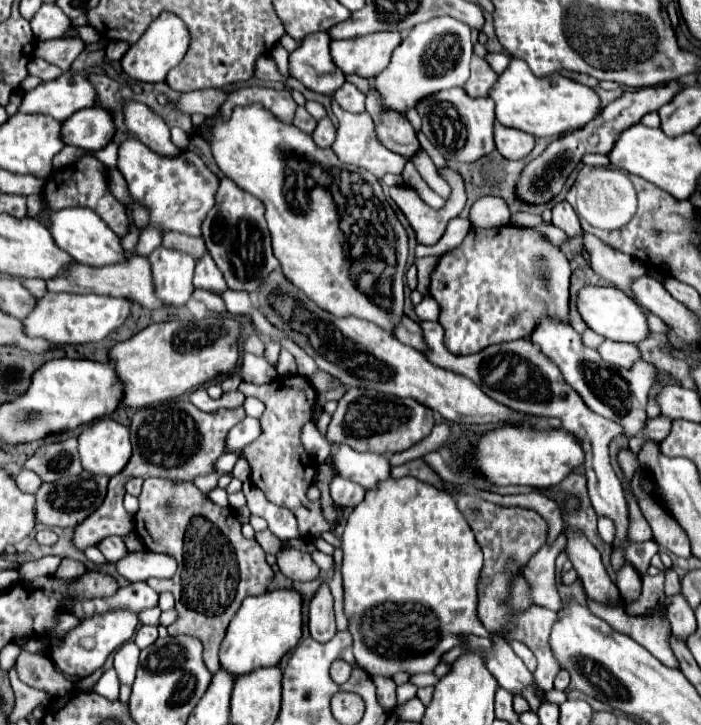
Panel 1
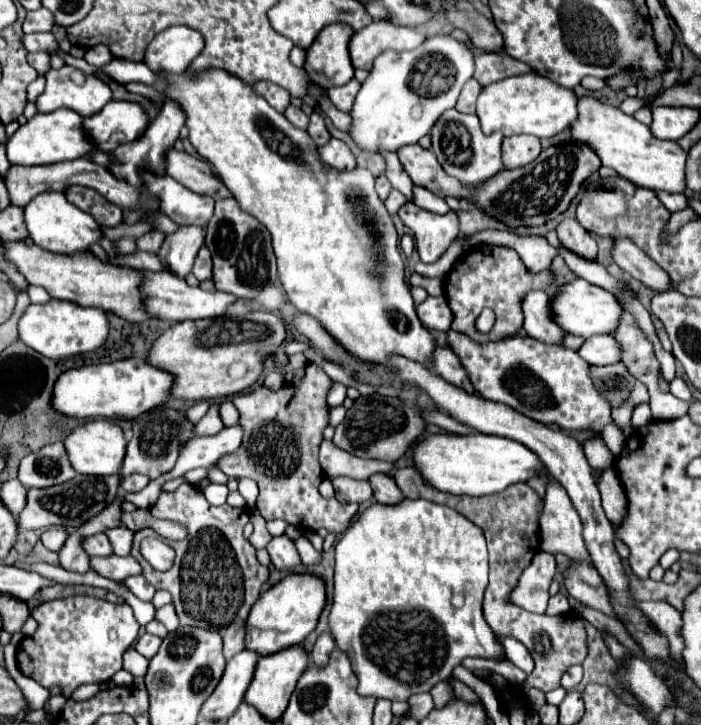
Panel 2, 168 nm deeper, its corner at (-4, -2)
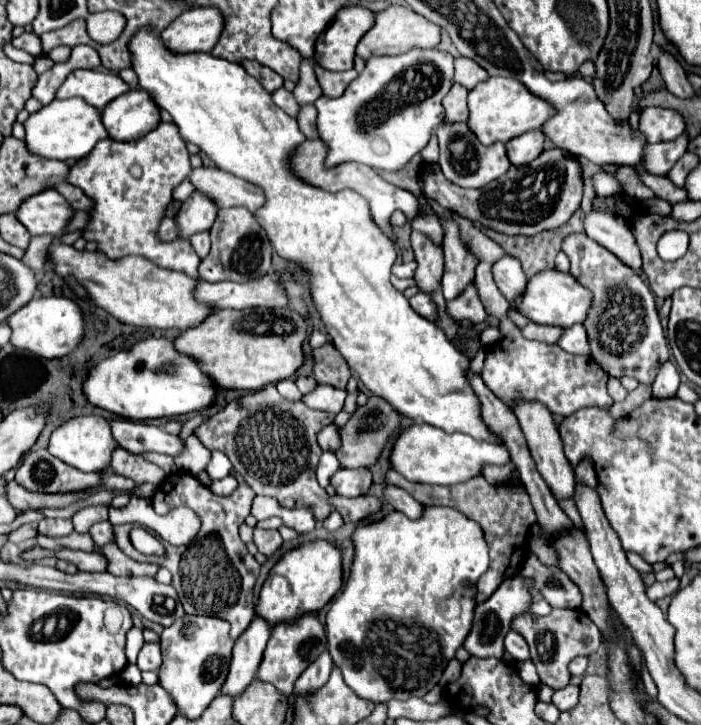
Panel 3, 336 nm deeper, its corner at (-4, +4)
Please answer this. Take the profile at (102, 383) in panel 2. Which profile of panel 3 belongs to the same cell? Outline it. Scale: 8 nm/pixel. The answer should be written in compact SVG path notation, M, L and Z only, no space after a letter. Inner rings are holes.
M147 338L131 346L129 350L121 350L115 356L99 362L95 368L89 370L85 382L83 382L85 398L107 412L113 412L117 416L129 418L129 420L147 420L147 418L165 418L165 416L181 416L195 410L201 410L209 406L215 398L215 386L211 380L199 370L199 366L173 350L173 344L165 338Z

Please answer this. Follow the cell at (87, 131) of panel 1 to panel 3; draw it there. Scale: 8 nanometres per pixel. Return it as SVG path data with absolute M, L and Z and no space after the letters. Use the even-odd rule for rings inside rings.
M129 90L101 110L101 122L113 140L137 140L159 124L159 106L145 90Z

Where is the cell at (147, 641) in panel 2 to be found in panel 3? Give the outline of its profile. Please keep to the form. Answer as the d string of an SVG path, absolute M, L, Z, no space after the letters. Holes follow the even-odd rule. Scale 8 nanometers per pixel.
M145 642L139 658L137 658L137 666L139 670L157 670L161 666L161 650L159 650L159 642Z

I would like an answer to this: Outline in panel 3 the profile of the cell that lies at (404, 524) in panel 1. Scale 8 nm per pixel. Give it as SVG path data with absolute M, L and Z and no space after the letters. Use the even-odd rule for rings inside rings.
M425 506L421 518L411 520L405 514L393 510L385 518L357 526L353 536L351 536L355 556L351 564L351 572L347 578L347 584L341 594L337 594L329 606L327 612L327 640L329 640L329 652L333 656L333 664L337 664L343 672L345 684L361 698L373 700L375 704L379 702L389 702L391 698L397 700L407 700L411 696L425 696L433 686L439 684L439 678L451 658L455 658L457 648L463 646L465 638L469 636L473 628L473 612L475 612L475 596L477 596L477 580L483 576L489 568L489 548L485 544L485 536L481 532L481 526L475 520L469 520L465 514L453 510L453 508L443 508L443 506Z

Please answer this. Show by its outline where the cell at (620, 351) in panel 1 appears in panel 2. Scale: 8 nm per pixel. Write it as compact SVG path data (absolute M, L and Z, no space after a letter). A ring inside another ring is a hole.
M595 334L595 336L585 338L585 342L577 350L577 354L591 366L605 366L605 364L619 362L617 344L607 334Z

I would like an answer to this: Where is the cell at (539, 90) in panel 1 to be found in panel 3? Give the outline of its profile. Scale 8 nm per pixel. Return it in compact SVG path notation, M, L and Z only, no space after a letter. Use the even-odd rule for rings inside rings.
M489 78L487 82L477 84L469 92L469 128L477 134L479 142L493 144L493 142L507 142L515 136L521 136L529 130L539 130L551 116L555 116L555 108L533 96L517 78Z

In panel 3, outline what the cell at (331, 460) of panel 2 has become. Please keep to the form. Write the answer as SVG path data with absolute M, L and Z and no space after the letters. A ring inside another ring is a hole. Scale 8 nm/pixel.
M335 424L325 426L325 428L319 432L317 440L319 440L319 446L321 446L323 452L325 452L325 450L329 450L329 452L337 452L337 448L339 448L339 444L341 444L337 426L335 426Z

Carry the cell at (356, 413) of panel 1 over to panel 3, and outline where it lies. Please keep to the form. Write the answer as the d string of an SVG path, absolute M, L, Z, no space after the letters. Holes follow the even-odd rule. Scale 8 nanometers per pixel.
M369 396L365 406L357 406L351 414L349 422L341 428L341 448L337 450L337 458L343 468L361 468L371 466L381 456L385 444L389 442L391 434L401 426L401 414L387 402L377 396Z

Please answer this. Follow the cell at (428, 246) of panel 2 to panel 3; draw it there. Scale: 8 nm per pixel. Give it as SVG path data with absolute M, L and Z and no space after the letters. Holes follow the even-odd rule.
M417 230L411 232L411 246L419 264L415 272L417 286L427 294L433 294L443 276L443 248L439 244L433 244L429 236L421 236L421 232Z

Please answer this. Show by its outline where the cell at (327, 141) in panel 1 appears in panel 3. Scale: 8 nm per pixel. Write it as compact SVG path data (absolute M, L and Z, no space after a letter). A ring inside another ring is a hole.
M307 104L307 106L301 106L301 112L297 116L297 122L299 122L299 128L301 132L309 138L309 140L315 140L317 138L317 110L313 104Z

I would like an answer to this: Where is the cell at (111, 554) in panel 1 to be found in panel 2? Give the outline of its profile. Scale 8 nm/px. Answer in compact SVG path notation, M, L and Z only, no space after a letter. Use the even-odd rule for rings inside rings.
M93 534L93 536L87 536L83 538L83 550L89 554L89 556L109 556L113 550L111 550L111 544L107 540L105 534Z

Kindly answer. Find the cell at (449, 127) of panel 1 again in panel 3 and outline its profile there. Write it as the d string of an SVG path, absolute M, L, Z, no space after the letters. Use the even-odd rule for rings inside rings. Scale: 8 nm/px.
M445 120L437 126L435 130L437 138L439 138L439 148L441 148L441 156L439 156L439 166L445 174L447 180L461 184L463 188L481 188L485 184L489 184L491 180L503 176L507 172L507 168L511 166L507 154L505 154L505 146L501 142L485 146L477 140L477 136L473 136L473 132L469 132L465 122L457 122L457 124L445 124Z

